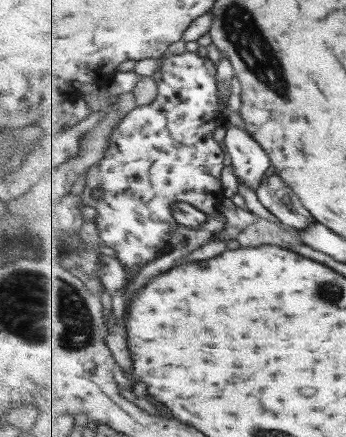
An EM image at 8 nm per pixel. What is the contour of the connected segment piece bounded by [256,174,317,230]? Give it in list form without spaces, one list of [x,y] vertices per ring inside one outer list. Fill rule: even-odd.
[[[265,175],[256,194],[268,212],[295,230],[307,229],[317,222],[300,196],[280,176]]]

